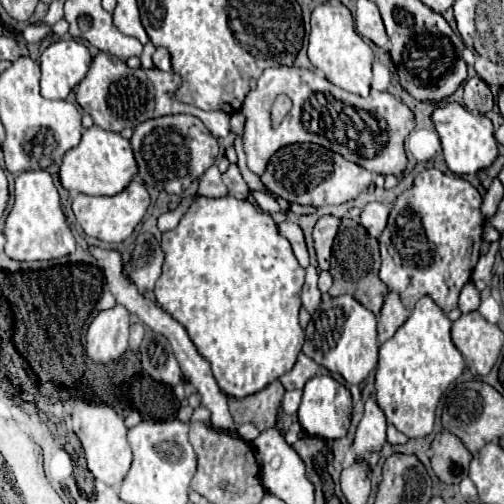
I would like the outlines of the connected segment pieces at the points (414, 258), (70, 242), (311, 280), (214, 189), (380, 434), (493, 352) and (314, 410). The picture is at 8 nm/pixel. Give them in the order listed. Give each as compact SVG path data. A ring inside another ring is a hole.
M431 168L423 170L415 176L413 188L405 190L397 196L393 210L389 214L387 228L379 236L381 244L381 272L379 278L395 290L405 308L413 308L421 296L431 296L435 304L443 312L451 312L457 308L457 298L463 284L471 278L471 272L479 260L479 246L481 246L481 230L483 230L483 216L479 212L481 194L473 188L467 180L459 176L445 176L443 172Z
M47 170L21 172L15 180L15 204L5 220L5 252L13 260L51 260L75 252L75 238L61 210L57 188Z
M309 266L307 268L307 278L305 278L305 286L303 286L303 294L301 294L301 300L303 300L303 306L309 310L309 312L315 312L319 302L321 302L321 290L317 286L317 278L319 278L319 272L315 266Z
M212 165L201 177L197 194L199 196L211 196L211 198L221 198L221 196L228 195L228 190L223 184L222 175L217 165Z
M371 396L365 402L365 414L357 426L355 440L353 440L353 450L359 462L367 462L371 468L377 466L381 448L385 444L385 428L387 428L385 416L377 406L375 398Z
M479 312L461 314L459 320L453 322L451 338L465 356L467 368L477 376L489 374L503 346L503 332L499 326L487 322Z
M329 374L313 376L303 388L303 402L299 406L299 424L309 436L319 436L323 440L337 440L347 434L351 418L351 392L339 384Z

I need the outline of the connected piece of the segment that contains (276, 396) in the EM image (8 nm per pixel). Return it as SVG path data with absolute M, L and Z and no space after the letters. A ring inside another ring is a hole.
M277 380L277 382L271 382L269 386L265 386L261 392L255 392L251 396L245 396L245 398L229 396L227 398L229 410L233 414L235 424L251 422L259 430L273 428L277 422L277 410L283 400L283 394L285 394L285 388ZM275 402L277 402L277 410L275 410Z

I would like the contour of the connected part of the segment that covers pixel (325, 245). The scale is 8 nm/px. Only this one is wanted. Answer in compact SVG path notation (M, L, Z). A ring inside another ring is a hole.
M323 216L319 218L319 222L315 224L313 230L313 242L315 242L315 252L317 252L317 260L319 260L319 268L327 270L329 262L331 262L331 246L335 240L335 234L339 230L341 220L337 216Z

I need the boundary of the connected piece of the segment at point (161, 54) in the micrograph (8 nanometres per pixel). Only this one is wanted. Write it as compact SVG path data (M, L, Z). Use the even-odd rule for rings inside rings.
M157 46L155 54L153 54L153 64L159 70L171 70L171 54L169 54L169 50L163 48L163 46Z

